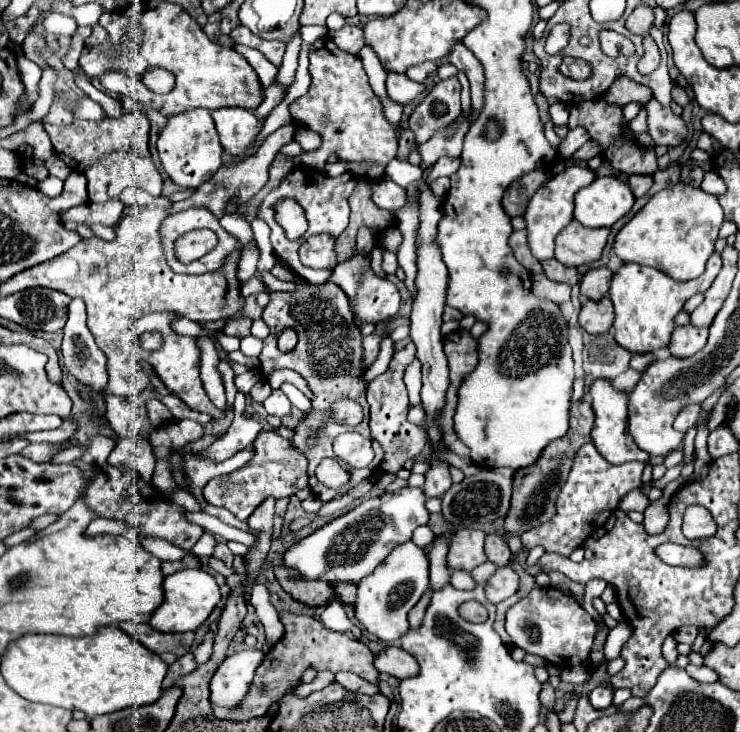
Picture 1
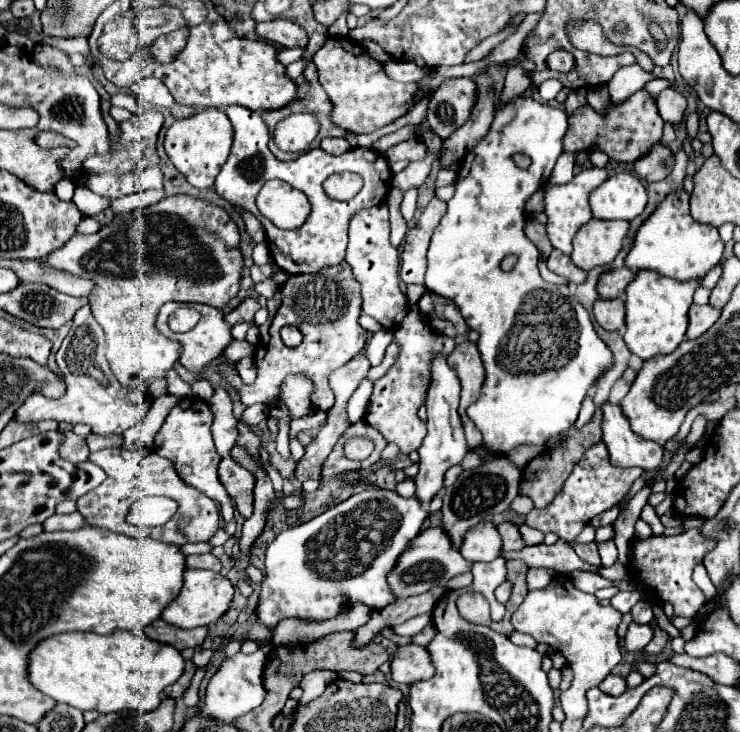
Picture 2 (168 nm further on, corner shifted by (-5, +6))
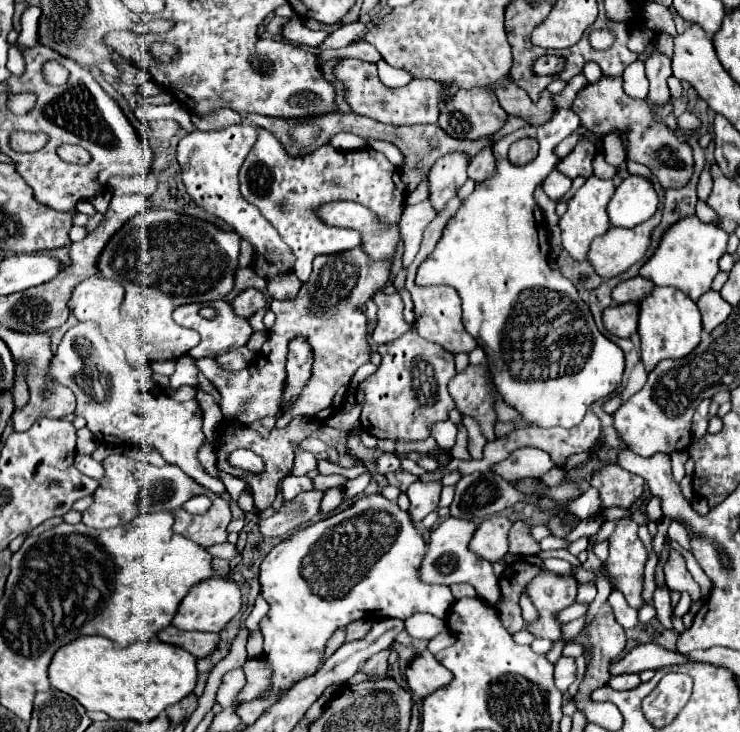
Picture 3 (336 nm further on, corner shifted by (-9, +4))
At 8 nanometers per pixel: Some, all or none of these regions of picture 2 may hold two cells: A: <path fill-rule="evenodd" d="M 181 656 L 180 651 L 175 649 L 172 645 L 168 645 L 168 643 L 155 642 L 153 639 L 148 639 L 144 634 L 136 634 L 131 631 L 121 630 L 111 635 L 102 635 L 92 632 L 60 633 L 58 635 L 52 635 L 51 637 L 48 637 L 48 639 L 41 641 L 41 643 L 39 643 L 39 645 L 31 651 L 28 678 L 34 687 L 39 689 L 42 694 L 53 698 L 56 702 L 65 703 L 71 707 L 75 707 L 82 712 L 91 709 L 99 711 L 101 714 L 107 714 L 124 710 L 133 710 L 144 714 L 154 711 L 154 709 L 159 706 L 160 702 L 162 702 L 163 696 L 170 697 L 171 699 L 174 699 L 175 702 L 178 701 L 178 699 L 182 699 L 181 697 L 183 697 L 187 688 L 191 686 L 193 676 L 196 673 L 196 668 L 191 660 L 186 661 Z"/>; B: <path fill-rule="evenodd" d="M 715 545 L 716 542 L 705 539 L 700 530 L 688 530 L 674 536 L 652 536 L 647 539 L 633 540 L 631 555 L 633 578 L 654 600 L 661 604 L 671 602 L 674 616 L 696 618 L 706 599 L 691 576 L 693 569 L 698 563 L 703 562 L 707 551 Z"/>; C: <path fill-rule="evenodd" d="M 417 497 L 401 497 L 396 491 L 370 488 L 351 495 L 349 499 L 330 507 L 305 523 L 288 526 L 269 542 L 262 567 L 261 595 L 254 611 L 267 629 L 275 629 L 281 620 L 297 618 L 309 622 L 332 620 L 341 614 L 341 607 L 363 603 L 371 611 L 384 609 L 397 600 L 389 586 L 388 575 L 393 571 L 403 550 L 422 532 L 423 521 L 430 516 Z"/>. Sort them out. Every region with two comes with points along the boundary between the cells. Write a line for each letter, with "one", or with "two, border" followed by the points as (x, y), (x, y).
A: two, border (186, 661), (182, 674), (163, 691), (164, 695)
B: one
C: one

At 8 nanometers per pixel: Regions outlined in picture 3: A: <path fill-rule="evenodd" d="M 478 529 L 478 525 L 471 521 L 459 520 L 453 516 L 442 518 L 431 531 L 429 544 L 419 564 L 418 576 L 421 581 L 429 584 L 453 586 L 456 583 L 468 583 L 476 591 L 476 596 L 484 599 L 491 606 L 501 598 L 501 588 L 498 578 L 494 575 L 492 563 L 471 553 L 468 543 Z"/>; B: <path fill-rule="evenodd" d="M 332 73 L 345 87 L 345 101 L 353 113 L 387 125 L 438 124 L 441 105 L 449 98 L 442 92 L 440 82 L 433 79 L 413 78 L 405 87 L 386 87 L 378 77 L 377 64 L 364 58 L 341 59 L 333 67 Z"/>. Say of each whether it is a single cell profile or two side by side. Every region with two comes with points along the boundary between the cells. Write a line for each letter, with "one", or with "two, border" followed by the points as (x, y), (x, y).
A: one
B: one

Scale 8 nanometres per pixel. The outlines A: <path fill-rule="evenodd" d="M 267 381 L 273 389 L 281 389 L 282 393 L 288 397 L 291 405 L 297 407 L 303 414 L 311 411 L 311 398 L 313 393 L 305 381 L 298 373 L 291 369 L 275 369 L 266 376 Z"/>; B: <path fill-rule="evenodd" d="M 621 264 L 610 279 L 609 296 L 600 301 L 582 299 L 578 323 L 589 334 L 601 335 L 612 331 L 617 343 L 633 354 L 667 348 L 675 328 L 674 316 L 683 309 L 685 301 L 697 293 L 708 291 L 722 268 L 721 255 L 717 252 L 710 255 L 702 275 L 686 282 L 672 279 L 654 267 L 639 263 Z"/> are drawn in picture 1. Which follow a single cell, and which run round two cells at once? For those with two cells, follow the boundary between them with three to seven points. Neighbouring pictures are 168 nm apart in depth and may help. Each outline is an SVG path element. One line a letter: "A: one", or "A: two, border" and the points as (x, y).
A: two, border (279, 388), (285, 381), (289, 381), (310, 398)
B: two, border (609, 296), (614, 314), (612, 330)

